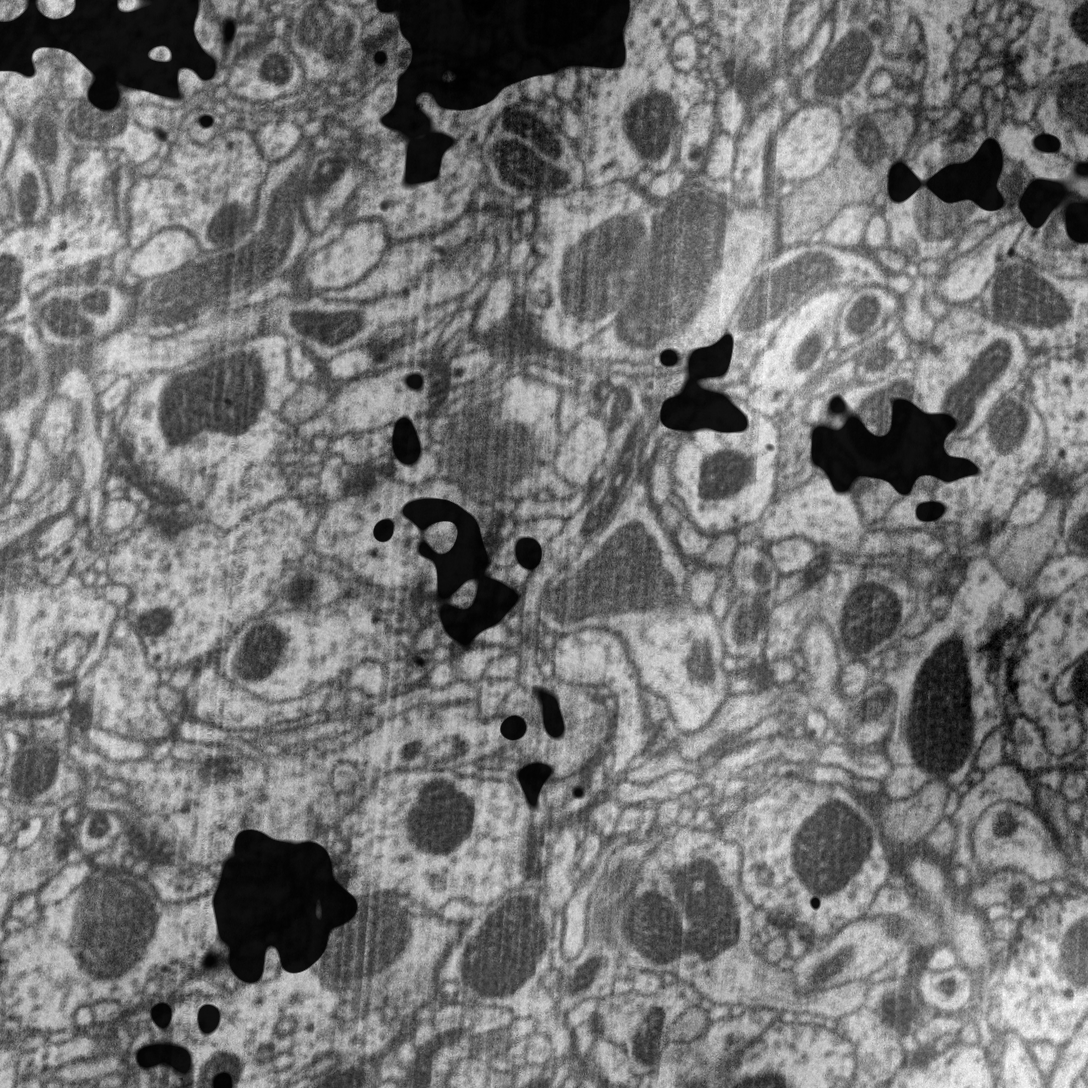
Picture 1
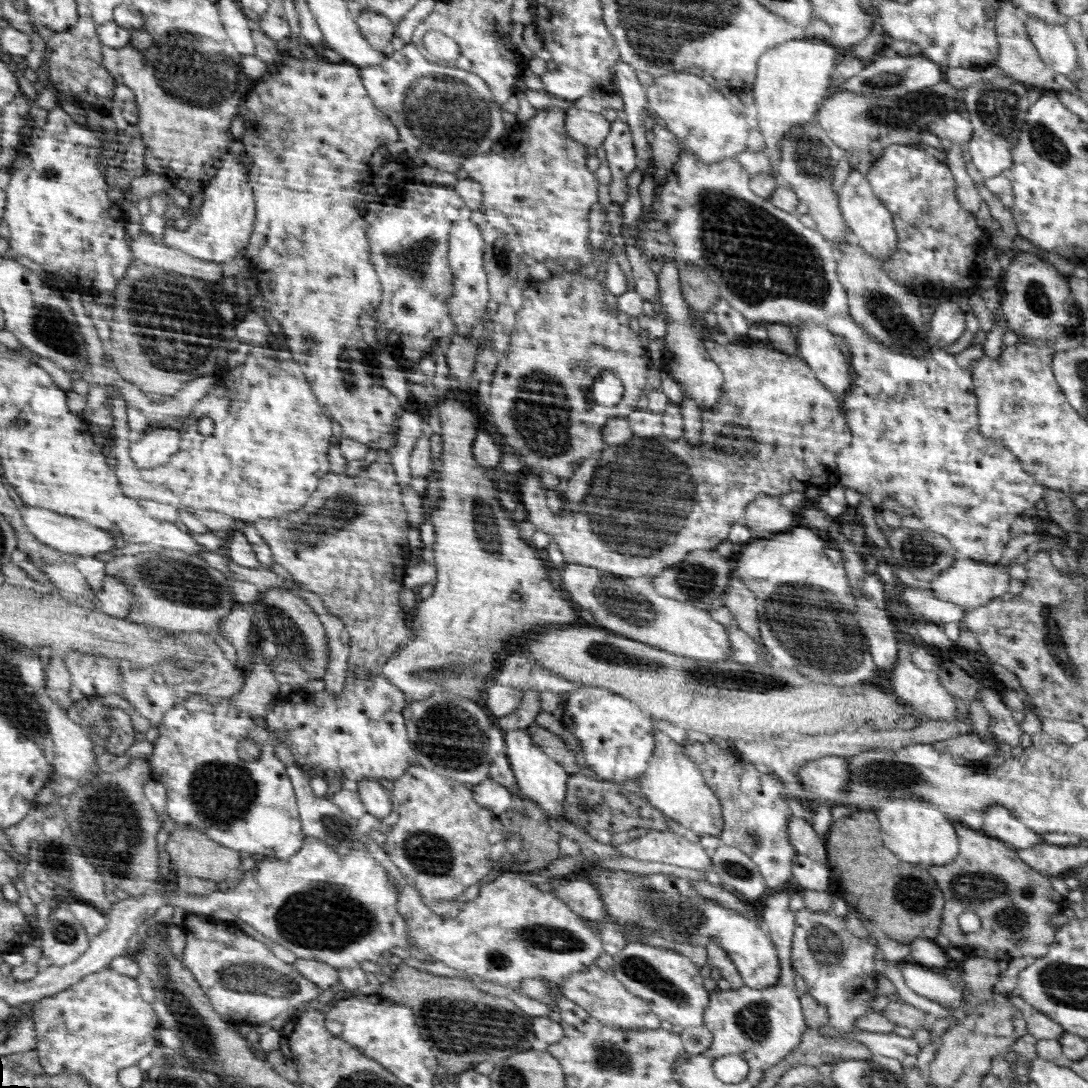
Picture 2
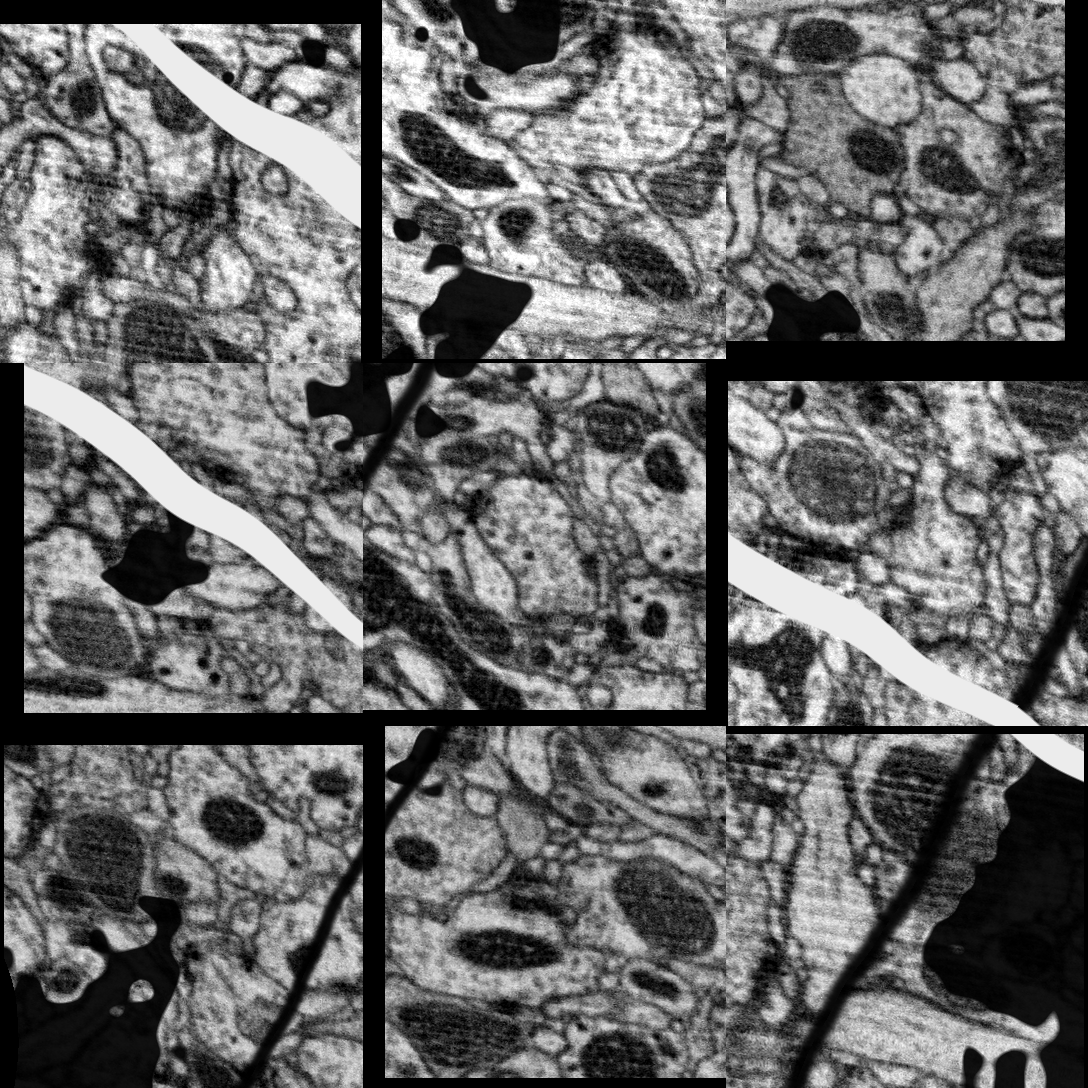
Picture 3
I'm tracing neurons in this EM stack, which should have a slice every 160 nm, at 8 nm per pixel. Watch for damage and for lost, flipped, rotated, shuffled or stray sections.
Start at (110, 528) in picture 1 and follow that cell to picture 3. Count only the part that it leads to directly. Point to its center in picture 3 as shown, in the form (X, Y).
(965, 498)

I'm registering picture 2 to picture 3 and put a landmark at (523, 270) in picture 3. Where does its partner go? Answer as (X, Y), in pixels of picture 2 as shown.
(145, 616)

